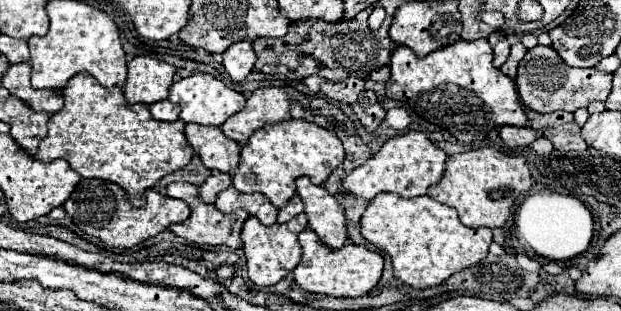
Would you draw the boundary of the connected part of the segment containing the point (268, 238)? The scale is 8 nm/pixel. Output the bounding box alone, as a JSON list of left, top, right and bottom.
[241,213,307,285]

